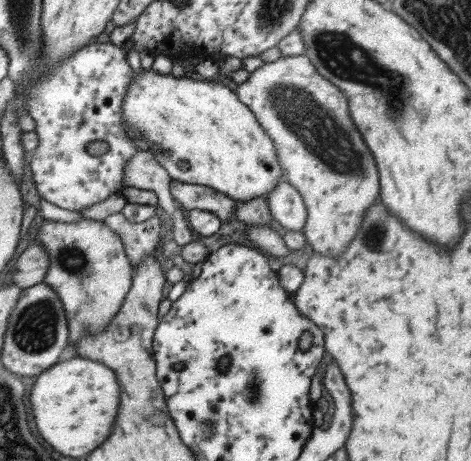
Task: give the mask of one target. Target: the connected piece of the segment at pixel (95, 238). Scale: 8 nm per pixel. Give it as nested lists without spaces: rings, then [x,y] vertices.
[[[83,219],[74,222],[74,223],[61,223],[56,222],[53,220],[40,220],[41,221],[41,227],[38,230],[35,243],[39,244],[40,246],[44,247],[44,250],[46,251],[47,257],[50,261],[50,266],[47,272],[45,272],[45,276],[43,276],[42,282],[46,284],[46,286],[49,286],[56,294],[57,297],[60,299],[60,302],[62,303],[62,307],[64,310],[64,318],[67,321],[67,328],[68,328],[68,346],[66,348],[66,355],[68,357],[77,357],[72,354],[72,350],[70,350],[70,347],[83,336],[83,334],[99,334],[99,332],[103,332],[105,330],[105,326],[111,322],[111,318],[117,314],[117,310],[119,310],[119,306],[123,303],[123,300],[126,298],[127,292],[130,290],[131,287],[131,274],[133,274],[134,268],[130,264],[130,260],[127,259],[124,245],[121,243],[121,240],[114,234],[113,231],[111,231],[105,223],[101,221],[95,221],[95,220],[89,220],[89,219]]]

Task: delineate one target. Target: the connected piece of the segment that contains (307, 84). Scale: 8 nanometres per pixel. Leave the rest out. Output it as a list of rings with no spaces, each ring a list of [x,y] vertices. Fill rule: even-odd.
[[[305,55],[281,56],[273,62],[263,63],[250,72],[247,80],[241,82],[234,92],[238,101],[247,106],[255,115],[257,123],[271,137],[284,180],[299,193],[303,201],[305,222],[302,234],[306,242],[320,256],[338,258],[351,240],[356,238],[365,210],[369,210],[379,194],[376,164],[357,127],[349,118],[347,97],[337,86],[317,73]]]

